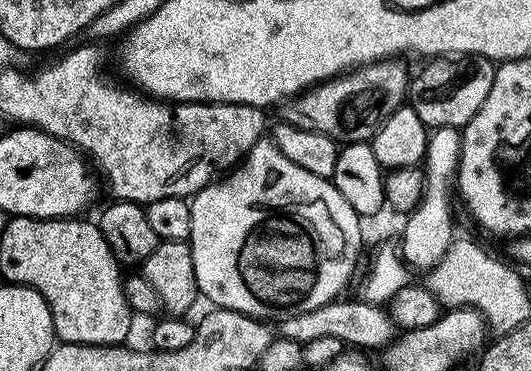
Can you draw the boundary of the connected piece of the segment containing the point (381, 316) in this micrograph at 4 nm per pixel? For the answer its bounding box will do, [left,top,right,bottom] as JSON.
[279,300,395,352]

